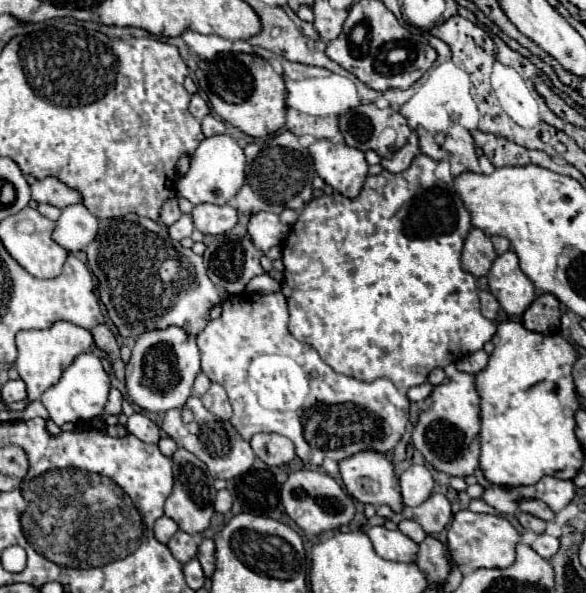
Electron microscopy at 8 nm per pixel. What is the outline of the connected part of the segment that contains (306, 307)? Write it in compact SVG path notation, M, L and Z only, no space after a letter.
M420 152L412 160L412 166L404 172L392 174L388 170L382 170L376 176L368 176L356 198L346 198L340 192L332 192L332 194L314 198L300 212L296 224L290 228L292 238L288 234L288 240L286 240L284 250L282 250L282 260L286 266L286 280L292 288L292 294L288 298L288 310L290 310L290 326L288 328L290 328L294 338L314 346L316 352L320 354L320 358L340 374L346 374L346 376L352 376L352 378L364 380L364 382L374 382L376 378L388 378L388 380L392 380L392 384L398 390L406 392L412 386L424 384L430 370L444 368L450 362L460 360L460 356L482 350L482 346L496 332L496 324L480 314L476 278L472 274L468 274L466 270L462 270L462 266L460 266L460 252L462 252L466 236L472 230L470 212L464 206L458 192L454 190L454 184L436 178L436 174L434 174L436 164L438 164L436 160L432 160L430 156Z

